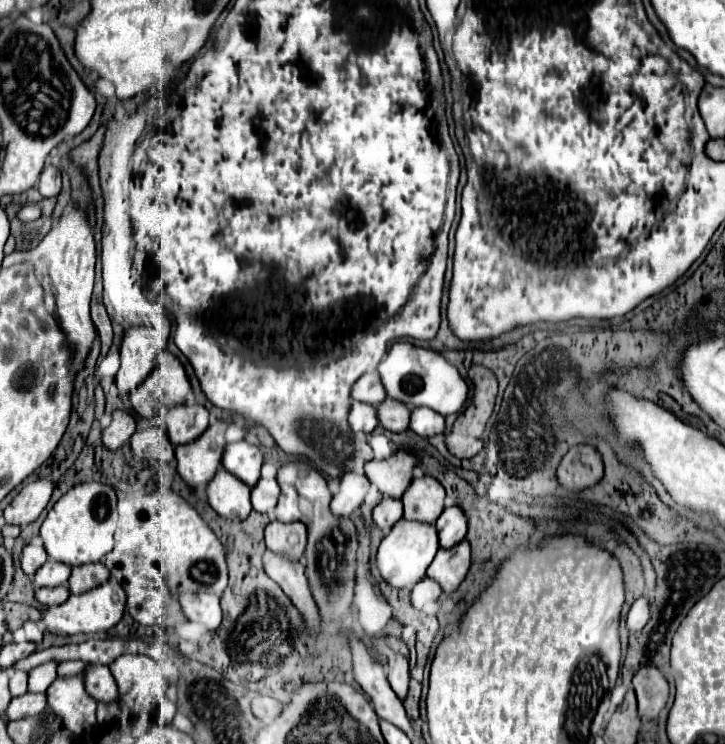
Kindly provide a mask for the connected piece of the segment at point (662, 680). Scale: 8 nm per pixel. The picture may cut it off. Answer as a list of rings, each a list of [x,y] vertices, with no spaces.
[[[644,665],[636,671],[632,685],[638,697],[640,719],[644,723],[656,719],[668,701],[668,681],[662,671],[654,669],[654,665]]]

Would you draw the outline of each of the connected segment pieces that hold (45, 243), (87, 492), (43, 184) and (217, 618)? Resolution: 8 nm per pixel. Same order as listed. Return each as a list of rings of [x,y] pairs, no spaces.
[[[72,207],[70,211],[64,211],[58,223],[46,233],[46,237],[40,241],[36,249],[14,251],[6,255],[2,259],[2,267],[10,267],[20,261],[28,261],[34,265],[38,281],[44,287],[46,307],[62,325],[62,329],[66,331],[68,339],[74,345],[72,369],[80,371],[94,341],[94,325],[90,319],[90,295],[92,295],[92,285],[94,285],[96,249],[94,249],[94,235],[90,231],[86,211],[80,207]]]
[[[86,481],[68,489],[58,503],[48,511],[42,527],[40,537],[44,539],[44,549],[54,561],[46,561],[34,575],[36,587],[56,587],[66,585],[72,567],[84,563],[96,563],[110,553],[114,547],[114,531],[116,531],[116,493],[110,485],[98,481]]]
[[[46,167],[40,175],[38,181],[38,191],[42,197],[56,197],[62,189],[62,179],[60,179],[60,171],[54,167]]]
[[[182,593],[180,605],[190,621],[204,623],[208,629],[218,629],[222,621],[220,597],[210,593]]]

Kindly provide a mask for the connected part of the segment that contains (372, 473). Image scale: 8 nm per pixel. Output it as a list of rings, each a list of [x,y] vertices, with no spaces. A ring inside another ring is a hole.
[[[398,449],[388,459],[372,459],[366,463],[366,477],[382,491],[386,497],[400,499],[406,487],[412,481],[412,471],[420,463],[420,459],[408,451]]]

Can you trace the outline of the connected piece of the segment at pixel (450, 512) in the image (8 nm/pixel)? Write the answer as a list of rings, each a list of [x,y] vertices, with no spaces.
[[[458,505],[446,507],[444,513],[436,521],[436,529],[438,529],[438,537],[440,537],[440,547],[450,549],[458,541],[462,541],[462,537],[466,537],[466,525],[468,525],[466,515],[462,513],[462,509]]]

